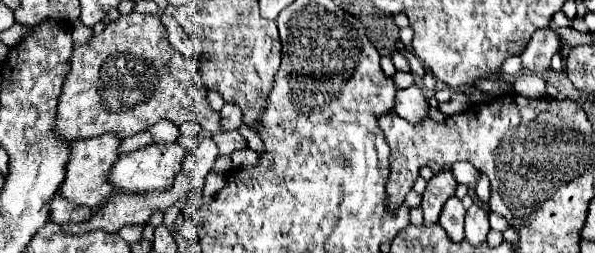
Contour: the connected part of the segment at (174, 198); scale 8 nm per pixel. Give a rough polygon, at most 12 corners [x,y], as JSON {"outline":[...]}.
{"outline":[[181,171],[173,187],[153,193],[115,191],[89,221],[59,225],[63,233],[101,229],[127,223],[145,225],[191,191]]}

